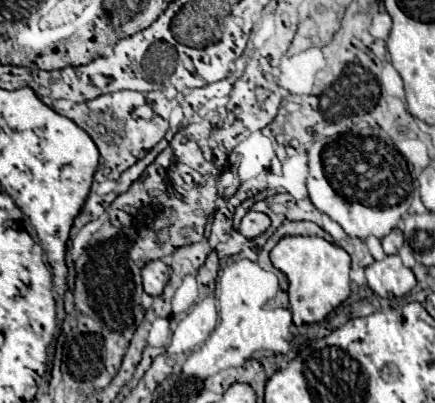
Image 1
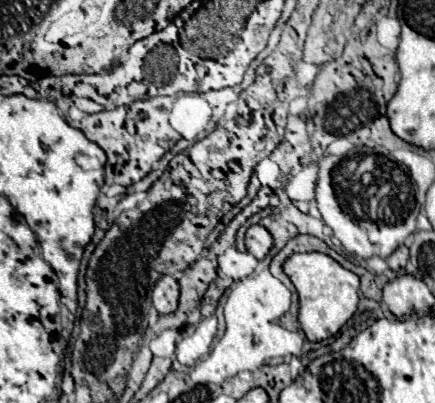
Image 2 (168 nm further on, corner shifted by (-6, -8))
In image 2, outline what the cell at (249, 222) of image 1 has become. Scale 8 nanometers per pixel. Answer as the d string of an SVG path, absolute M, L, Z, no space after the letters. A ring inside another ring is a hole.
M260 224L250 226L248 232L246 232L246 250L254 258L262 260L270 252L270 248L272 248L272 236L268 234L268 230Z

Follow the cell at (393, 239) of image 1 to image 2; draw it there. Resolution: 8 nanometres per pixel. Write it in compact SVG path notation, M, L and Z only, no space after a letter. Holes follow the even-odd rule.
M400 246L386 262L388 262L388 266L390 266L394 272L402 270L402 268L406 266L406 262L408 262L408 248L406 248L406 246Z

